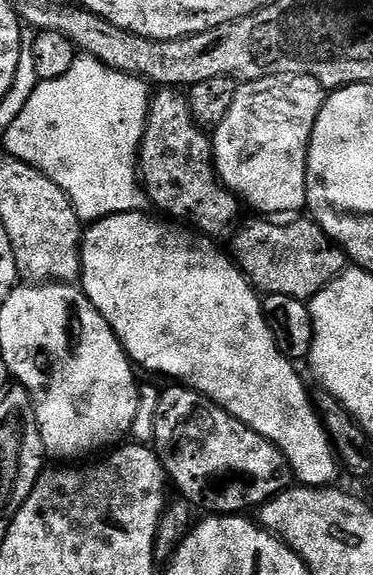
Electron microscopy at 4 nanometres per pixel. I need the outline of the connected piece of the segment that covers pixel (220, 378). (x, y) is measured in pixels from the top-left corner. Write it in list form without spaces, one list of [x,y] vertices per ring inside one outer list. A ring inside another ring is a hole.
[[[143,211],[116,213],[89,223],[83,229],[80,245],[79,287],[120,339],[128,359],[148,372],[161,372],[172,379],[169,381],[193,388],[238,418],[238,422],[262,434],[287,458],[293,477],[303,487],[331,485],[336,468],[338,472],[332,441],[317,407],[308,398],[303,378],[296,373],[297,365],[274,346],[264,321],[261,297],[248,277],[225,253],[224,257],[218,249],[203,244],[208,242],[199,235],[144,215]]]

